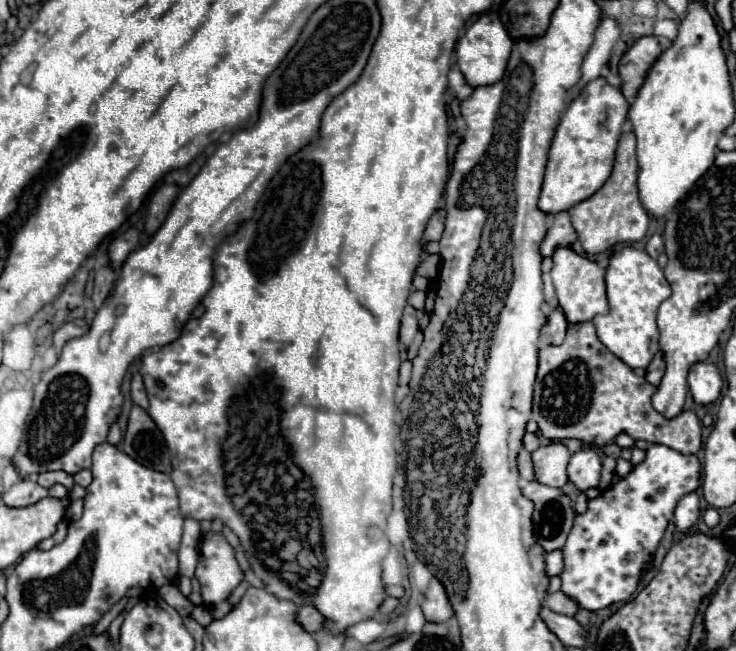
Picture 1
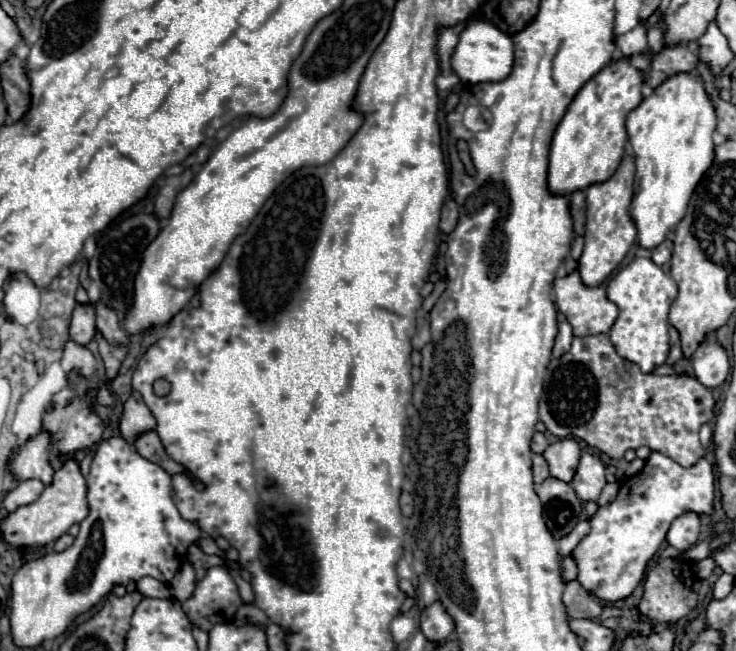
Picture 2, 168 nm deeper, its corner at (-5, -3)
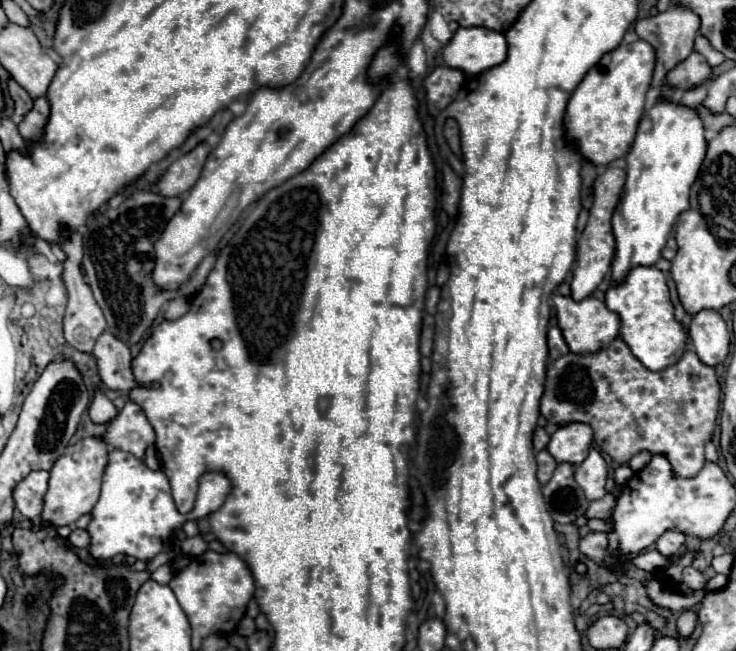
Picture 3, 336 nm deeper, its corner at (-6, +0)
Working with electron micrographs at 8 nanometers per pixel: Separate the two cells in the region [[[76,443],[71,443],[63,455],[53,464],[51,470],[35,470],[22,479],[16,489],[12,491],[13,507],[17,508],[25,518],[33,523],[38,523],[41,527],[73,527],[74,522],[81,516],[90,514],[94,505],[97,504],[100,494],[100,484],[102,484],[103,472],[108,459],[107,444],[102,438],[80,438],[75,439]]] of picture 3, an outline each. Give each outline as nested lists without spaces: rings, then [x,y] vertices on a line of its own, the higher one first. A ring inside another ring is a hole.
[[[80,438],[75,439],[76,443],[71,443],[63,455],[53,464],[53,468],[48,470],[50,479],[48,482],[47,493],[43,496],[43,506],[41,514],[38,517],[37,523],[41,527],[73,527],[74,522],[81,516],[90,514],[94,505],[97,504],[100,494],[100,484],[102,484],[103,472],[108,459],[107,444],[102,441],[102,438]]]
[[[35,470],[22,479],[12,491],[13,507],[33,523],[37,523],[41,514],[43,496],[47,493],[49,479],[48,470]]]

